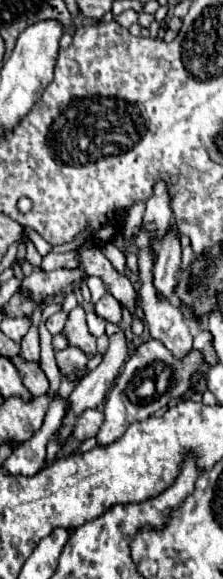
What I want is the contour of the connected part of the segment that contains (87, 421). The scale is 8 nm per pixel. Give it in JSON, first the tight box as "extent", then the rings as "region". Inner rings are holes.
{"extent":[73,410,105,442],"region":[[[85,410],[85,412],[79,416],[79,420],[77,420],[75,428],[73,428],[73,438],[77,438],[77,440],[81,442],[81,440],[85,440],[85,438],[95,436],[95,434],[99,432],[103,420],[105,420],[105,416],[103,416],[101,410]]]}

